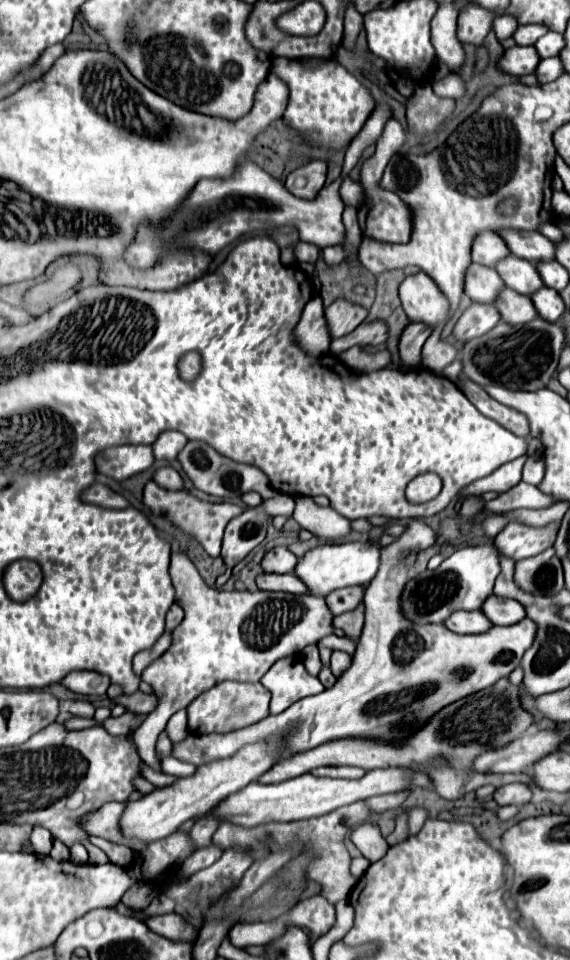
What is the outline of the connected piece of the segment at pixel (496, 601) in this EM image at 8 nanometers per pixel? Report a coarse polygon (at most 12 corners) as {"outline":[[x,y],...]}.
{"outline":[[490,594],[480,612],[494,626],[524,618],[524,606]]}

